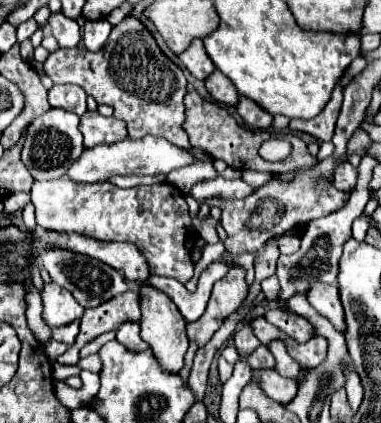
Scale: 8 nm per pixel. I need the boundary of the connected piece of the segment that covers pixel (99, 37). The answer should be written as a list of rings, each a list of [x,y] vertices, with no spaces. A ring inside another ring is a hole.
[[[107,19],[87,21],[83,27],[83,43],[89,51],[99,51],[111,33],[111,23]]]

